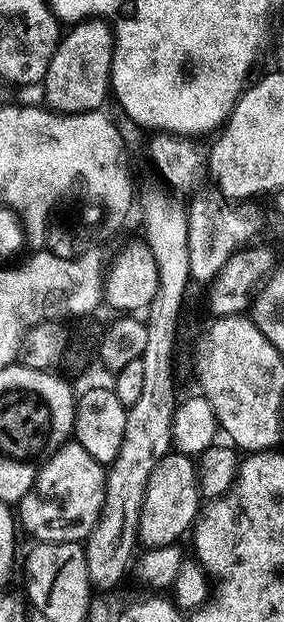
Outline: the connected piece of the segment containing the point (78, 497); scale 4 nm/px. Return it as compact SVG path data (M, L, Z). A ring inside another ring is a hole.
M63 442L53 451L41 461L34 473L34 484L16 505L21 527L23 524L38 542L81 537L98 519L104 502L107 469L77 442Z

